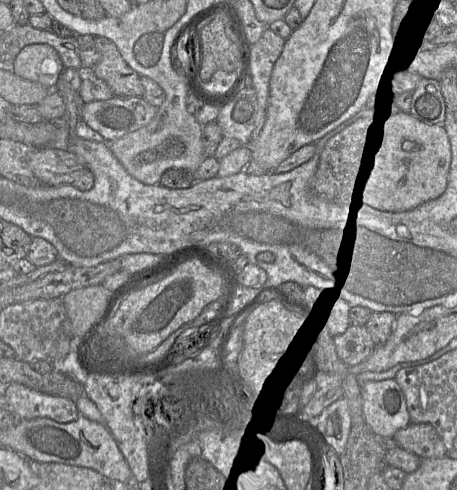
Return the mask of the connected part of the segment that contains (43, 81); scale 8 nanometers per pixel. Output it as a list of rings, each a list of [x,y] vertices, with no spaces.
[[[30,44],[21,49],[13,62],[15,75],[53,90],[65,67],[57,51],[48,44]]]

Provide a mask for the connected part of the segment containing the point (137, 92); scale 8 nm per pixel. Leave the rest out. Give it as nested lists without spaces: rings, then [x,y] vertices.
[[[95,37],[95,44],[100,54],[100,60],[92,70],[84,72],[92,72],[96,77],[105,81],[114,96],[142,97],[144,88],[139,79],[140,75],[125,62],[117,46],[105,37]]]

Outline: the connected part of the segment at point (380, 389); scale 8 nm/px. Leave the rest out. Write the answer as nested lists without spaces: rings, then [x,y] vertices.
[[[395,379],[369,381],[360,387],[360,390],[364,420],[375,435],[392,438],[398,430],[407,427],[411,423],[405,396]]]

